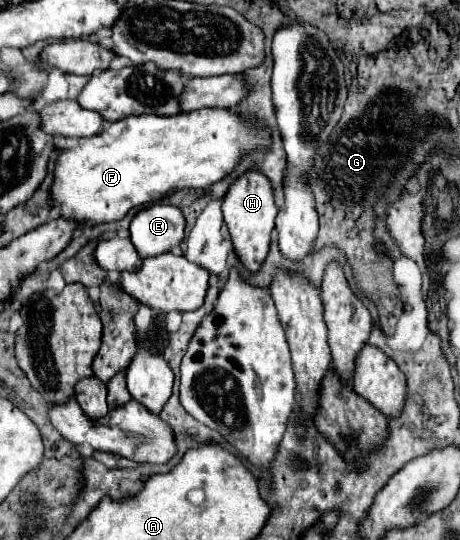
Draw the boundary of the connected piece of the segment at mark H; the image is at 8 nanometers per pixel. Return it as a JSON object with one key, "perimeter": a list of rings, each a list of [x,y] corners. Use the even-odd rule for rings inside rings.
{"perimeter":[[[247,170],[243,176],[239,176],[227,190],[225,202],[223,202],[223,220],[229,226],[233,248],[239,256],[239,260],[251,270],[257,272],[267,256],[269,242],[271,242],[271,230],[275,226],[277,206],[273,198],[273,184],[261,170]]]}

